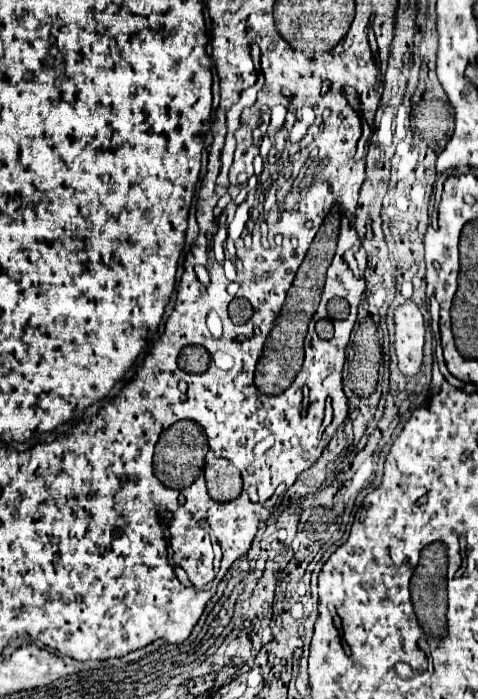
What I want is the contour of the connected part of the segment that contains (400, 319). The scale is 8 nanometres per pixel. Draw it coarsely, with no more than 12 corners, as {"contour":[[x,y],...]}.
{"contour":[[415,303],[395,309],[395,353],[405,377],[423,363],[425,323]]}

